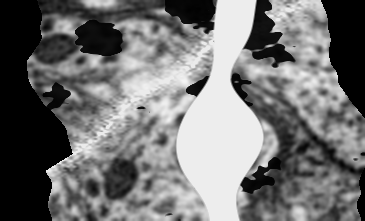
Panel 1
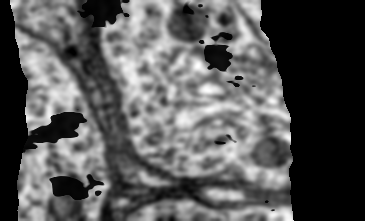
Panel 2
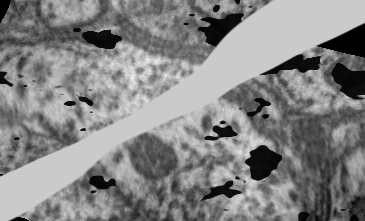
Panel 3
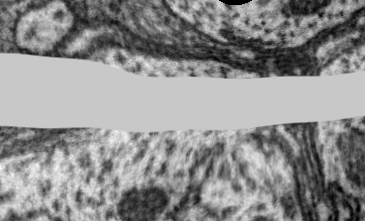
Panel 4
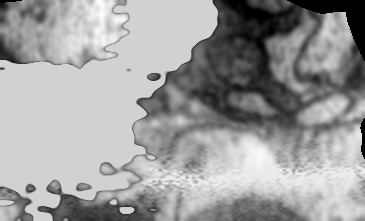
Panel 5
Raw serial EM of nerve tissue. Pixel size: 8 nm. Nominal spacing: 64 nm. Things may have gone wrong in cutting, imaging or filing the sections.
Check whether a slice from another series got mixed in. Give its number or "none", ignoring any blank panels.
5

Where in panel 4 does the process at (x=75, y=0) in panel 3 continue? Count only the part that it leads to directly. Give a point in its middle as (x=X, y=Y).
(x=41, y=28)

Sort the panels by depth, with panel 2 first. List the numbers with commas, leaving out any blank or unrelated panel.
2, 1, 3, 4

